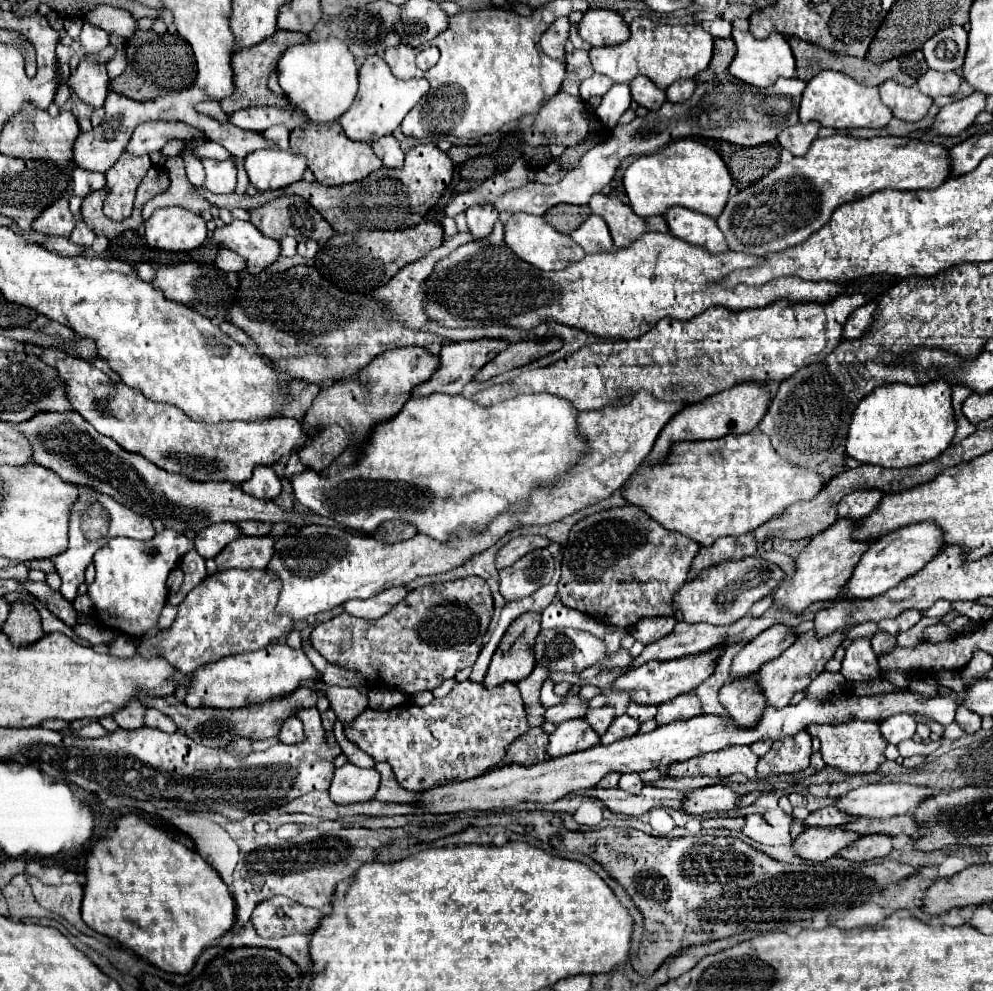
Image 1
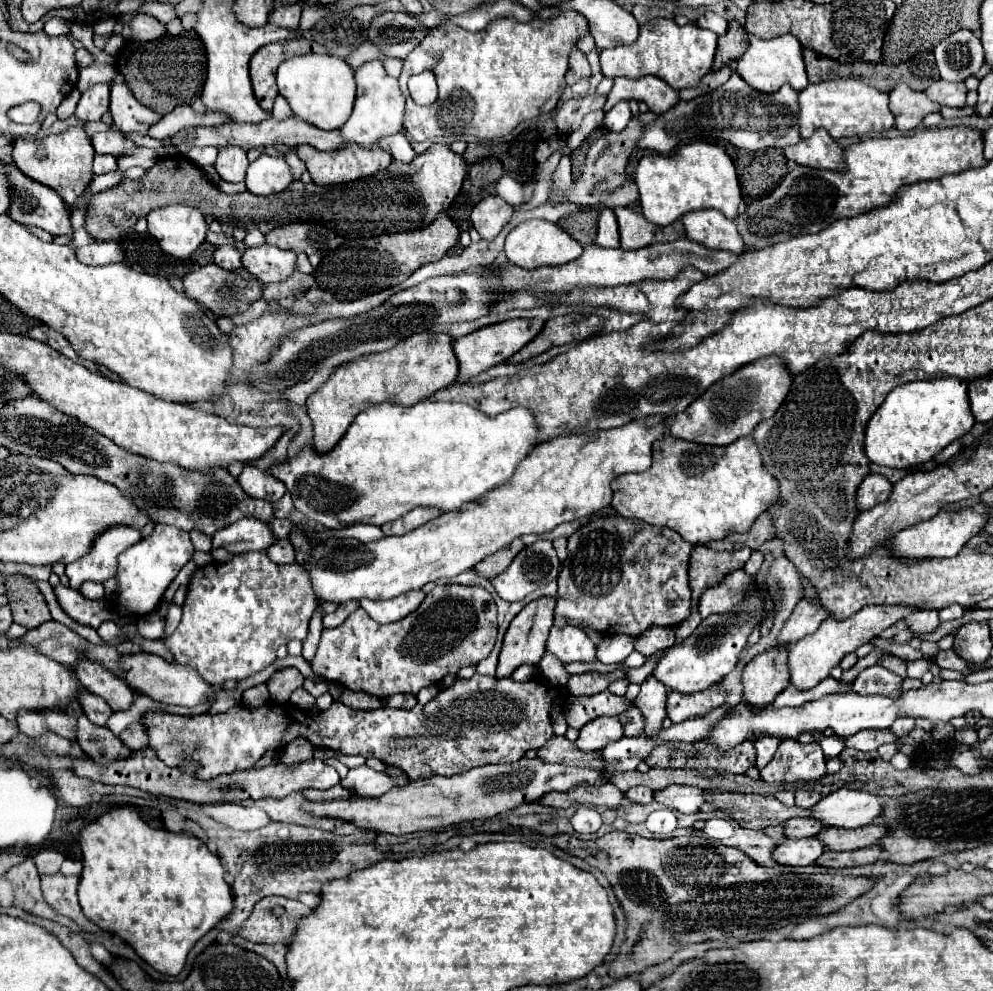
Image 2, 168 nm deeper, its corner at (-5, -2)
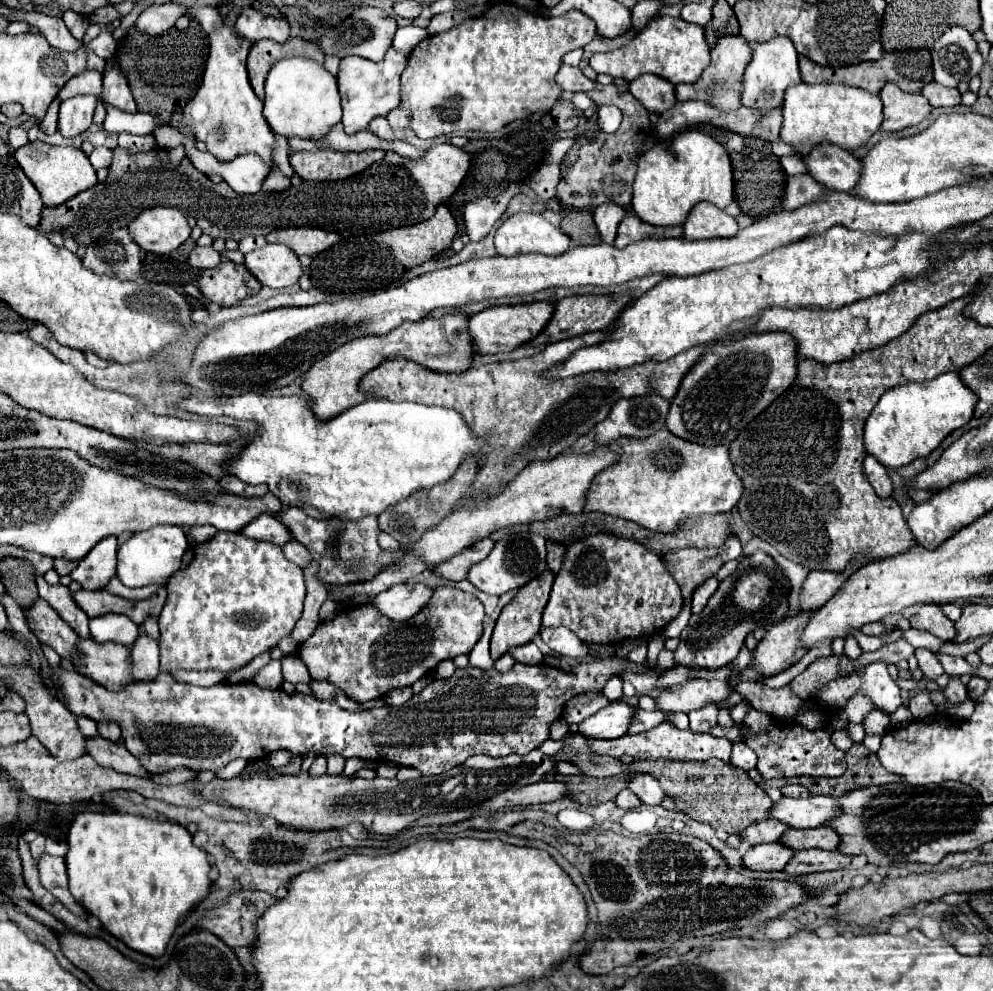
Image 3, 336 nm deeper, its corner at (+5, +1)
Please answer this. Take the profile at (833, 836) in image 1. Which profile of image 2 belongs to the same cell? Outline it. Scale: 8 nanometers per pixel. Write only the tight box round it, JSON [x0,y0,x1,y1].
[772,837,824,865]

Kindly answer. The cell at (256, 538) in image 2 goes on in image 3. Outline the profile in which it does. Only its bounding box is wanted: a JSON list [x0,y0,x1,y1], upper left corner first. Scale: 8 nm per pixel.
[240,514,292,544]

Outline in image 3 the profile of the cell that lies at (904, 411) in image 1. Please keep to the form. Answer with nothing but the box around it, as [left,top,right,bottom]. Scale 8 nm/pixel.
[864,372,976,468]

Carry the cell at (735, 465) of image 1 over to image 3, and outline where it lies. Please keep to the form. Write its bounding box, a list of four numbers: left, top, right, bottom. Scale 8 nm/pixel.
[586,428,744,534]

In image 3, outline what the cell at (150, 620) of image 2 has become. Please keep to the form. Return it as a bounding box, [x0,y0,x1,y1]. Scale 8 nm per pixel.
[90,614,140,646]

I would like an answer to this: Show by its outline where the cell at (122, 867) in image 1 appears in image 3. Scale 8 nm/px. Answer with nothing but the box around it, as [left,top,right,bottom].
[66,812,212,958]

